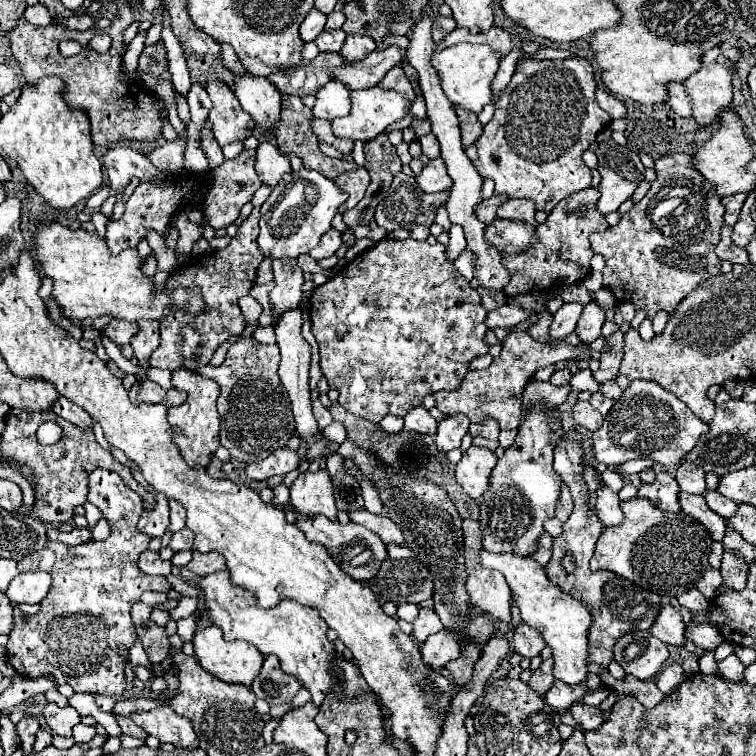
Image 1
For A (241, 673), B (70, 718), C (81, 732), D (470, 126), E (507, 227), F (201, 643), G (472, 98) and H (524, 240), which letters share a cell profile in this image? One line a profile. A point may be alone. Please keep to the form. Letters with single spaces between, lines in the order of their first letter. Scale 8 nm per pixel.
A F
B
C
D
E H
G

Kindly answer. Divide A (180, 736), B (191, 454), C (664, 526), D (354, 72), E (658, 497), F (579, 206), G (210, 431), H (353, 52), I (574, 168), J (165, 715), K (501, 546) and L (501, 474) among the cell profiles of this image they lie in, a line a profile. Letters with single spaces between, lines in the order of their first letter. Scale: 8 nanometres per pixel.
A J
B G
C
D
E
F
H
I
K L

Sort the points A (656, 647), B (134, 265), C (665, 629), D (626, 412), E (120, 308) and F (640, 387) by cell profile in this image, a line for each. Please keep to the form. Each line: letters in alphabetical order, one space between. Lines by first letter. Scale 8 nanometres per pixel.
A
B E
C
D F

